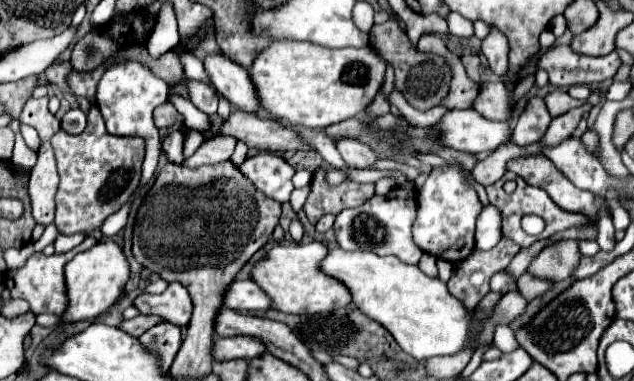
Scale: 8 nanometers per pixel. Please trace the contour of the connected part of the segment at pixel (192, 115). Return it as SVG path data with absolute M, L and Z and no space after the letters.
M171 93L169 95L169 101L175 105L175 109L185 117L185 123L183 127L185 129L191 129L191 131L199 131L199 133L205 133L211 129L211 121L209 117L199 111L189 99L183 99L179 93Z

